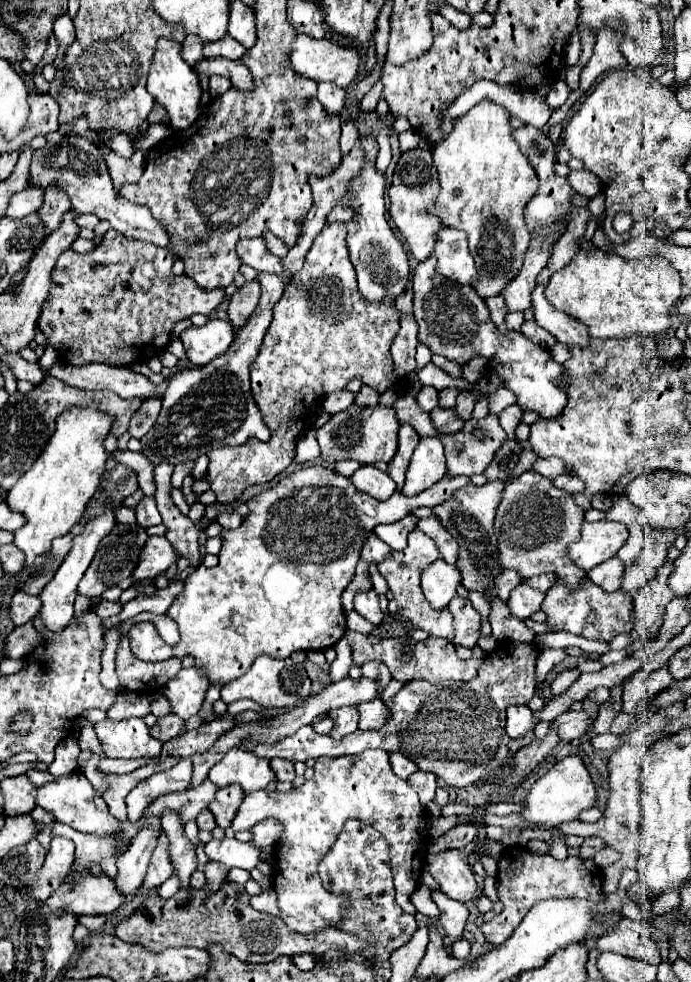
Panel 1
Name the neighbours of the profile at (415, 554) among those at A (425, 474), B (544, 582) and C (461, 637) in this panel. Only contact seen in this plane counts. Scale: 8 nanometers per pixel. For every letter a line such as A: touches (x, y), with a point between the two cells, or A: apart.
A: apart
B: apart
C: touches (452, 622)

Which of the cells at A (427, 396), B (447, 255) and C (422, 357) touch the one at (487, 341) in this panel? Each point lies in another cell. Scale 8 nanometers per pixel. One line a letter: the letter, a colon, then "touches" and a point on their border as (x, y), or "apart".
A: apart
B: touches (447, 277)
C: touches (426, 345)

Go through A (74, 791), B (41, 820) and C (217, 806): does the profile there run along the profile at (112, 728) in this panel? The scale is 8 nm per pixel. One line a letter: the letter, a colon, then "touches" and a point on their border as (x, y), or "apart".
A: apart
B: apart
C: apart

